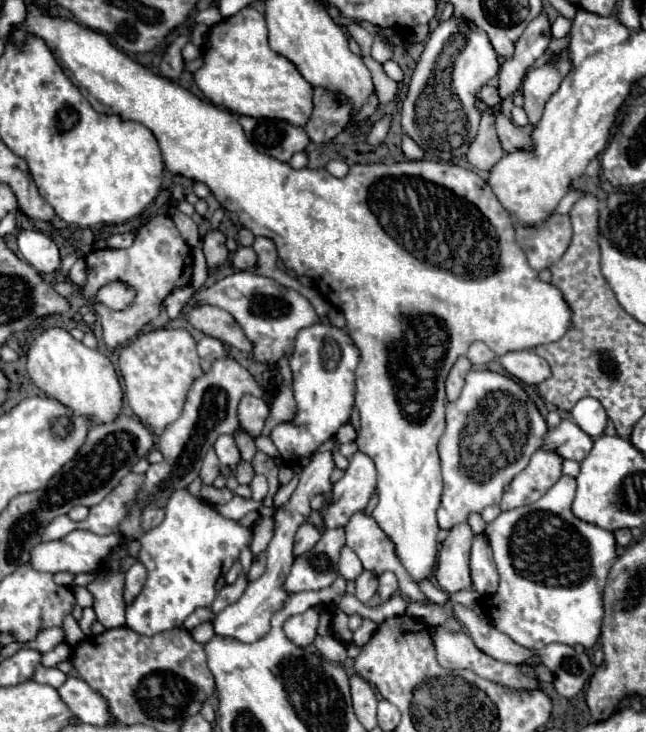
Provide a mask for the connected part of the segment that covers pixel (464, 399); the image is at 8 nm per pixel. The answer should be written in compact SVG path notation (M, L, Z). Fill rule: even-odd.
M471 370L459 400L447 404L447 428L437 444L443 474L443 498L437 512L439 526L451 530L467 522L467 516L473 512L499 506L503 488L525 470L531 454L543 446L545 430L549 430L545 418L513 378L491 370ZM517 444L521 444L521 452L517 452Z

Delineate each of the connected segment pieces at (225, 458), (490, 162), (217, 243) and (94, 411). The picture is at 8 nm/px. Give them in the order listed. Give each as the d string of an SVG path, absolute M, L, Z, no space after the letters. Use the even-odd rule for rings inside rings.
M219 436L217 442L215 442L215 452L217 452L223 466L235 468L239 464L239 460L237 460L237 444L235 444L233 436Z
M483 114L479 134L467 152L467 160L473 168L489 172L503 156L505 156L505 150L501 150L501 142L499 142L497 132L495 132L493 116Z
M219 230L207 232L205 244L203 244L203 252L205 252L205 258L207 258L209 270L215 270L221 264L225 264L227 256L229 256L229 252L225 248L225 236Z
M51 326L31 342L27 372L37 388L71 408L73 414L87 414L95 422L113 422L121 412L123 394L111 360L99 350L87 348L83 342L75 340L65 328Z

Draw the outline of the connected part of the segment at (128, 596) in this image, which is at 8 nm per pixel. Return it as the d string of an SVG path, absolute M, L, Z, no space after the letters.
M135 562L127 570L127 574L125 574L125 590L123 590L123 598L125 598L127 606L141 592L141 586L145 584L145 578L147 578L147 570L145 570L145 566L141 562Z

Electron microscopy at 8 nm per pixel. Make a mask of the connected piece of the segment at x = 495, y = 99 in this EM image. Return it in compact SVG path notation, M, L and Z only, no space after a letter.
M483 86L483 88L479 90L479 96L481 96L489 106L499 106L499 102L501 102L501 96L497 94L497 88L495 88L495 86Z

